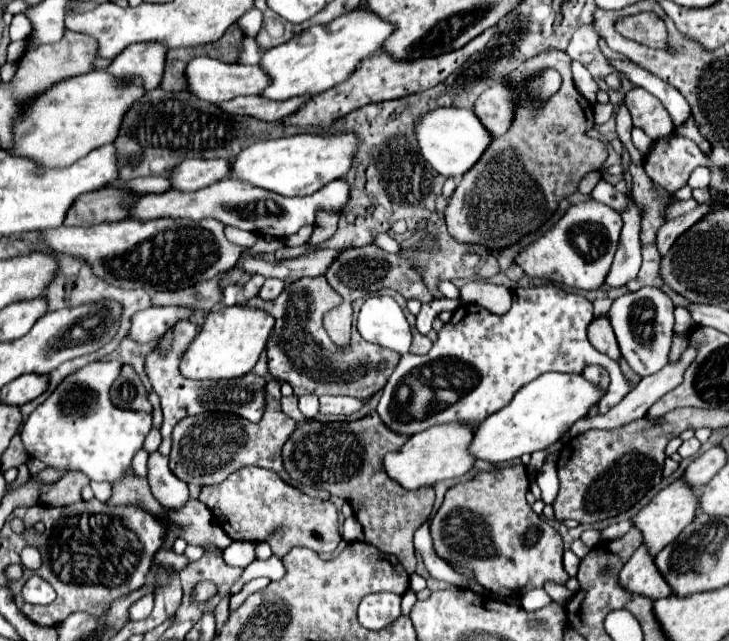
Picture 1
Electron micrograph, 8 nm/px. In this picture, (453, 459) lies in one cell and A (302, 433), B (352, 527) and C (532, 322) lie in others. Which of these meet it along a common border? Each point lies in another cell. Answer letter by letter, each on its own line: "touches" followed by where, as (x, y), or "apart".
A: touches (394, 480)
B: apart
C: touches (442, 424)

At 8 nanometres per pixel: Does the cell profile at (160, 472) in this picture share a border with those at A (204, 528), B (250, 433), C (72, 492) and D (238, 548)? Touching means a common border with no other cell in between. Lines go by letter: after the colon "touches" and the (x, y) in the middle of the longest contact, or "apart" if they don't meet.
A: touches (179, 510)
B: touches (175, 474)
C: apart
D: apart

